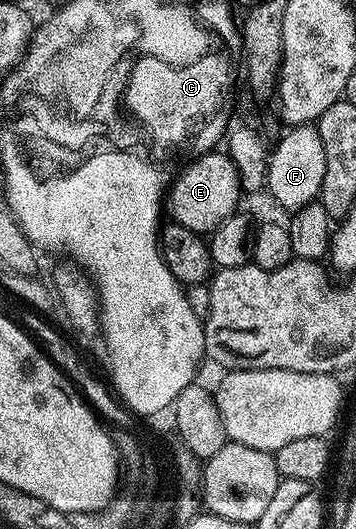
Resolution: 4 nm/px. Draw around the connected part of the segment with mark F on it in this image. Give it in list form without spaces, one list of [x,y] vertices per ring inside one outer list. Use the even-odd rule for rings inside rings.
[[[298,123],[287,130],[276,147],[274,143],[268,156],[266,190],[273,195],[280,209],[291,213],[319,200],[322,181],[326,177],[326,149],[322,149],[319,126]]]

